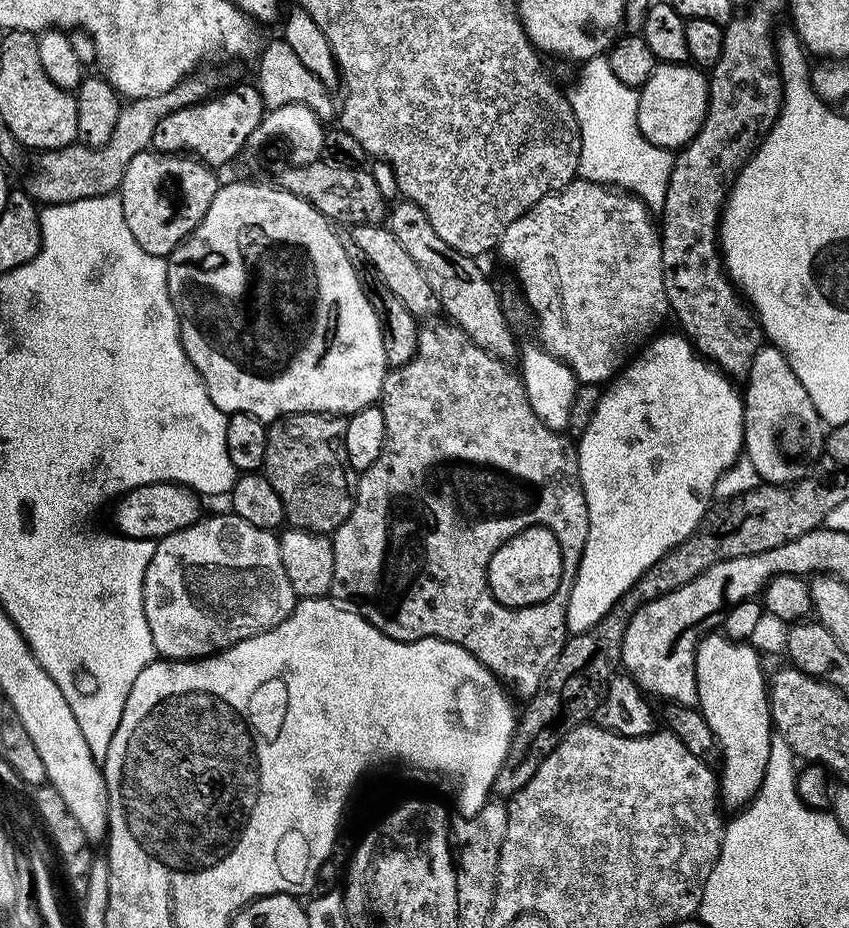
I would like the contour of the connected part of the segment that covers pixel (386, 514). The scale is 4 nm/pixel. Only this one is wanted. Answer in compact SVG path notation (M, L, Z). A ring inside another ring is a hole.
M443 322L444 324L428 324L420 328L418 334L418 350L414 354L414 358L410 362L406 362L406 366L401 368L393 368L389 371L388 375L384 377L384 391L378 401L378 407L382 410L382 418L386 418L386 438L382 442L382 454L378 458L378 462L374 462L374 466L370 466L366 471L359 473L358 479L354 484L354 495L356 501L350 510L350 518L346 518L346 522L342 522L342 526L338 526L338 530L331 533L330 539L332 542L332 549L334 550L334 582L332 583L331 595L337 601L347 602L354 611L357 612L362 618L366 618L373 624L382 634L386 634L395 640L421 640L422 638L438 638L446 642L454 642L460 644L470 654L474 654L474 658L478 658L478 662L482 662L489 668L495 676L505 685L510 686L511 691L517 697L524 696L523 698L535 697L536 691L544 684L544 680L548 677L548 671L556 665L556 659L562 654L564 644L569 638L568 630L568 595L574 586L574 578L576 571L580 565L582 558L582 550L586 550L586 534L590 530L590 518L588 517L588 507L586 506L586 498L582 490L582 482L580 481L580 454L577 445L564 432L555 432L550 430L550 426L546 426L538 418L538 414L534 414L534 410L530 410L530 402L524 393L524 383L520 380L519 375L515 371L512 372L505 361L499 360L491 356L486 350L482 350L482 346L478 346L474 342L470 342L470 338L462 331L457 324L451 322ZM540 525L551 530L558 540L558 546L561 547L561 578L560 584L557 587L556 593L552 597L546 598L540 604L528 605L525 608L511 608L508 605L503 605L502 602L495 600L494 594L491 593L490 586L487 580L487 567L490 566L490 558L500 546L502 546L508 539L514 538L520 531L526 530L528 527Z

